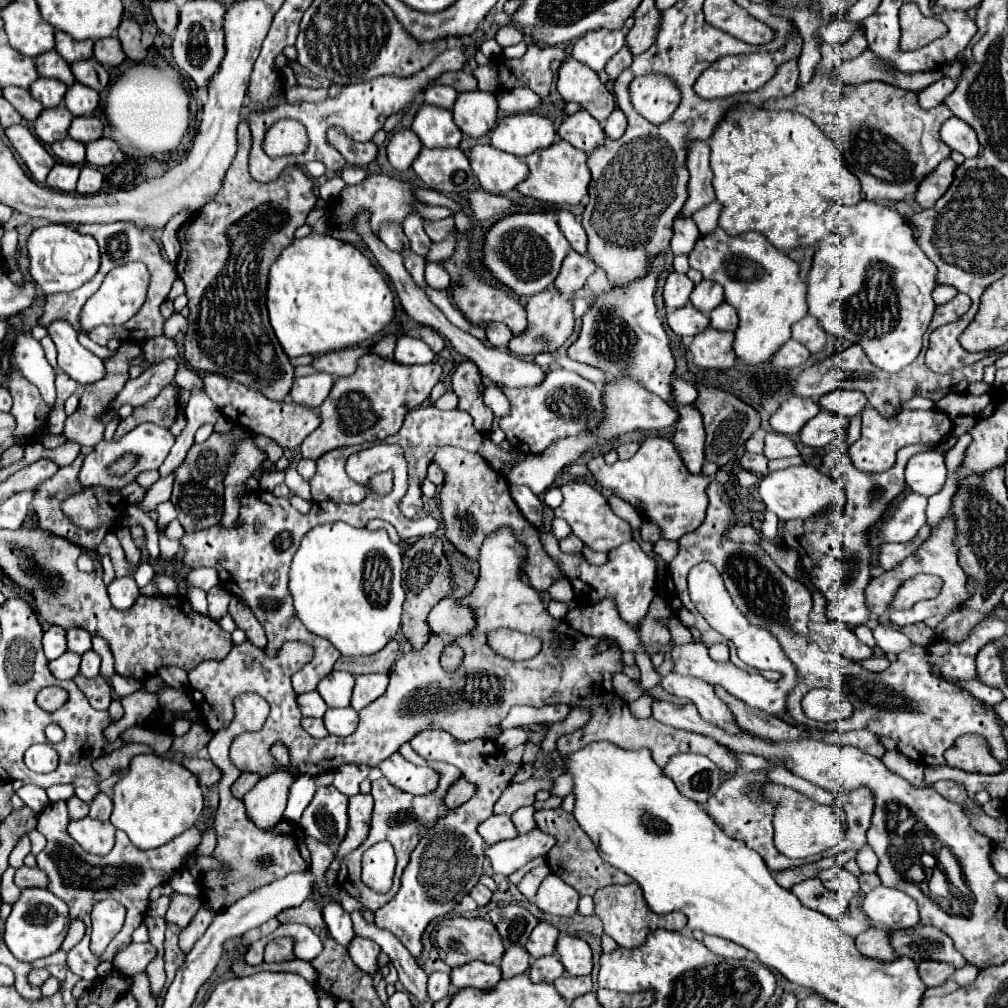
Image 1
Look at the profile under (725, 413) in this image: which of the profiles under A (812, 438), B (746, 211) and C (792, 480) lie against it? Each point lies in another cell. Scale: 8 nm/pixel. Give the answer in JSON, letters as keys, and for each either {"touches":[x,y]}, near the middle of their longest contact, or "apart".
{"A":"apart","B":"apart","C":"apart"}

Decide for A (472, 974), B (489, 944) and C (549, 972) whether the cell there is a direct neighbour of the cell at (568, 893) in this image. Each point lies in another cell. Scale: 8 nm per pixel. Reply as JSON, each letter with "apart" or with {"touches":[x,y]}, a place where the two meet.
{"A":"apart","B":"apart","C":"apart"}

